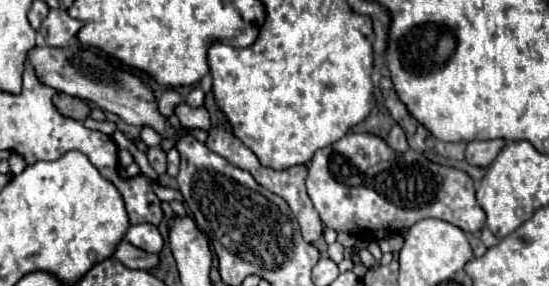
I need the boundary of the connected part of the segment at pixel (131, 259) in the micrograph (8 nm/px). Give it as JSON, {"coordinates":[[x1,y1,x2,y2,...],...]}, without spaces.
{"coordinates":[[121,240,121,244,117,246,115,254,113,254,121,264,125,264,127,268,139,268,139,270,151,270,159,266,159,254,149,254,141,248,135,248,133,244,129,244,127,240]]}

